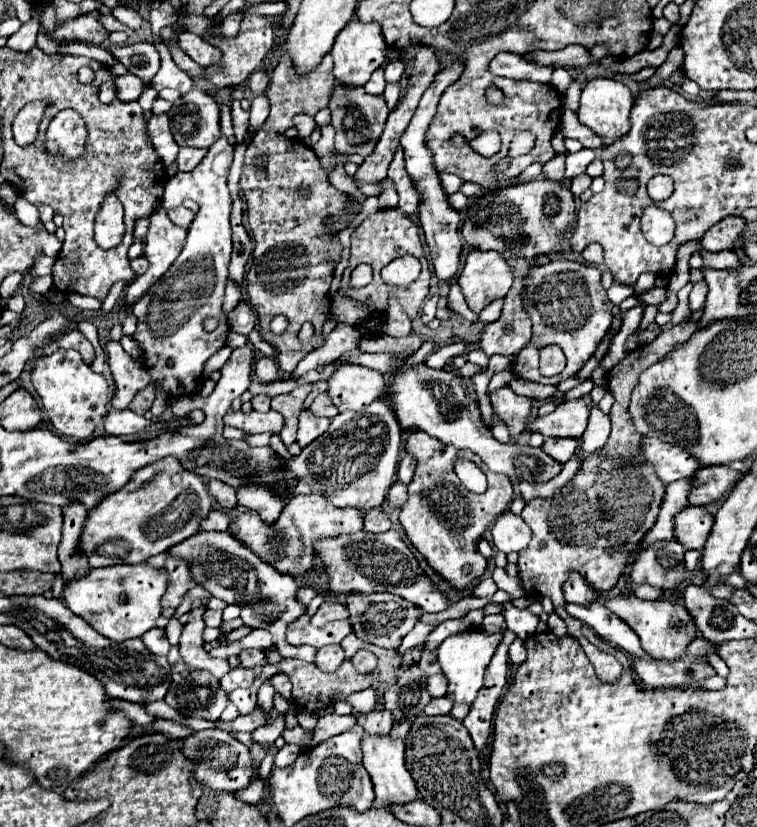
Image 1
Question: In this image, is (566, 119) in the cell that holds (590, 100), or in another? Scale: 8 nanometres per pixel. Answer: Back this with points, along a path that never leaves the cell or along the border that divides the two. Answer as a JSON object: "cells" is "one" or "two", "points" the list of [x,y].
{"cells":"two","points":[[577,113],[578,119],[583,124],[585,124],[585,126],[588,126],[595,134],[597,134],[598,137],[601,137],[606,142]]}

